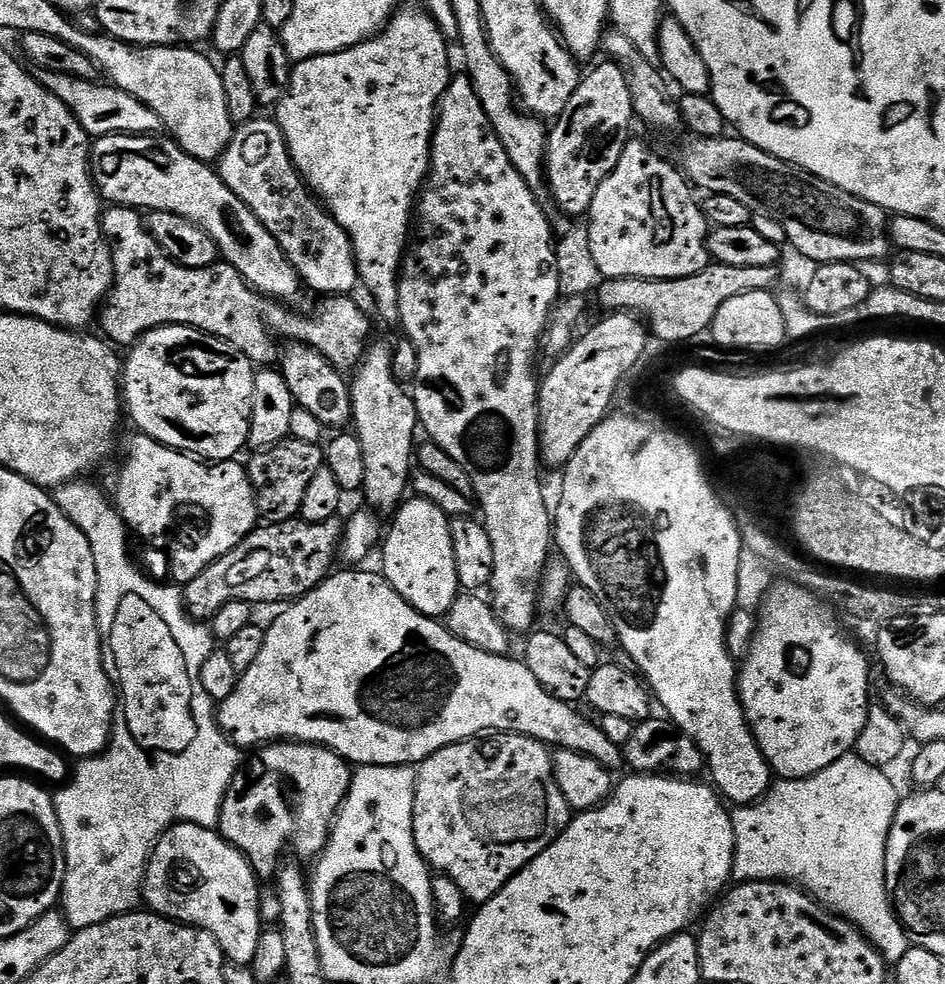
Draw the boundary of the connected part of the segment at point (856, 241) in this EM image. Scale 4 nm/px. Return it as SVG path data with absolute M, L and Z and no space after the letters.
M723 135L697 136L688 138L685 142L684 149L680 152L680 160L678 159L678 167L697 189L705 188L703 191L708 194L730 194L730 198L738 198L738 202L742 202L742 206L746 206L754 214L773 219L785 230L787 243L797 247L817 266L880 260L890 252L890 216L884 209L874 206L874 202L866 202L854 194L843 192L838 186L804 172L794 164L787 164L777 156L771 156L769 152L762 151L743 138L724 139Z

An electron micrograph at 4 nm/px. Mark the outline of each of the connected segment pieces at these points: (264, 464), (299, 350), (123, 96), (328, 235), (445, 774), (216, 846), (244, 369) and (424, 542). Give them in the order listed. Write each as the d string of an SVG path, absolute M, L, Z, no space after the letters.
M291 438L283 440L273 448L255 453L252 461L247 461L248 481L252 483L252 492L256 496L256 511L261 521L269 524L281 524L299 517L302 498L310 478L325 467L324 449L320 444L311 444Z
M295 342L289 343L285 348L288 349L285 352L283 349L279 353L278 368L286 378L286 386L290 386L290 394L296 402L296 407L310 410L310 414L314 414L314 418L318 418L318 422L322 422L325 429L343 429L352 419L352 394L349 381L341 373L336 371L336 367L326 357L318 354L316 348L311 348L308 344L298 344Z
M40 72L38 79L44 88L58 98L74 114L76 121L87 130L89 137L101 136L147 136L161 131L158 114L150 110L138 98L126 94L121 88L113 88L107 83L79 80L77 76L67 76L57 72Z
M253 118L245 124L239 125L232 133L232 140L226 146L226 150L220 155L218 171L222 182L250 206L250 210L270 230L272 237L278 242L278 246L286 254L286 258L294 266L299 274L305 289L313 288L316 292L324 292L328 296L343 296L352 294L358 288L356 274L356 254L352 250L352 239L338 226L338 222L331 216L328 209L320 203L319 199L306 187L300 178L300 173L292 165L292 159L288 153L288 143L275 119L260 120Z
M497 732L485 735L483 738L473 738L463 740L461 744L451 744L442 750L438 750L430 758L426 758L415 769L416 789L414 790L414 814L412 815L412 833L416 849L420 851L420 856L433 873L449 876L458 886L458 890L464 895L465 901L479 906L484 904L494 894L498 894L510 882L510 878L517 872L523 870L535 856L542 854L546 846L550 846L556 841L570 819L570 809L562 790L556 784L556 775L552 773L552 757L549 745L543 744L541 740L535 740L529 736L519 736L513 732Z
M174 824L156 841L148 857L148 869L142 885L142 900L157 916L166 916L180 924L190 924L209 932L224 952L229 965L251 965L262 931L260 925L260 884L252 863L220 835L219 831L197 824Z
M168 324L165 328L152 328L145 332L135 344L127 349L128 357L122 360L122 371L120 374L120 386L122 389L122 408L130 419L136 423L137 433L157 440L160 444L173 448L175 452L186 452L205 462L223 462L236 460L240 451L245 451L248 435L250 434L250 414L252 413L252 395L254 394L254 378L256 372L251 360L247 360L234 346L230 346L225 340L212 336L209 332L203 332L197 328L190 328L186 324Z
M408 498L396 509L391 520L392 529L389 532L387 529L382 540L382 549L384 548L382 575L384 579L390 582L392 589L406 603L414 606L414 610L418 610L422 615L433 618L447 617L450 606L454 606L457 596L461 595L462 592L458 582L458 570L454 566L450 518L442 510L438 510L438 506L434 506L434 502L419 498Z

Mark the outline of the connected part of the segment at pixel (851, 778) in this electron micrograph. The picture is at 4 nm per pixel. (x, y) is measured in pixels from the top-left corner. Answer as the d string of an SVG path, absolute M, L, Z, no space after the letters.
M849 754L838 762L826 766L826 770L822 770L813 776L807 776L805 780L777 779L762 799L757 800L755 804L745 804L739 810L732 812L732 825L734 826L734 838L736 839L732 880L736 882L782 880L786 884L795 884L803 892L808 893L812 899L824 905L828 911L835 912L837 916L848 921L852 927L857 928L882 953L885 961L894 966L902 958L902 954L908 952L910 937L904 925L901 924L899 916L896 915L896 909L892 907L888 887L886 886L886 842L890 834L890 826L894 822L896 807L900 805L902 799L901 793L896 793L896 784L887 776L888 774L883 768L870 766L870 762L866 762L860 756Z

